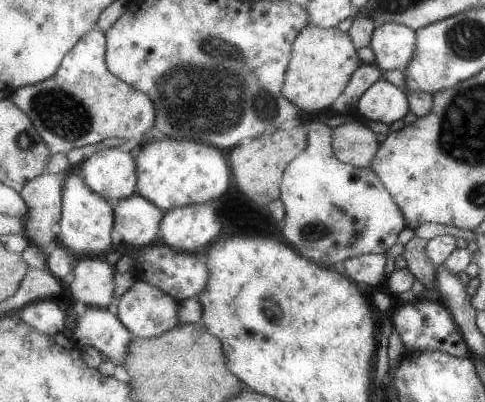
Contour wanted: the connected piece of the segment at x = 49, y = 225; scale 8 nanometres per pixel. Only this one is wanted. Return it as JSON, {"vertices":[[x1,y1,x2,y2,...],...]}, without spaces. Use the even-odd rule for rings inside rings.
{"vertices":[[71,168,61,171,61,173,43,175,27,183,27,186,20,188,20,193,30,210,30,217,25,221,26,235,32,243,40,248,45,257,48,257,55,246,59,245,57,234,64,211,64,190,72,169,77,170]]}

